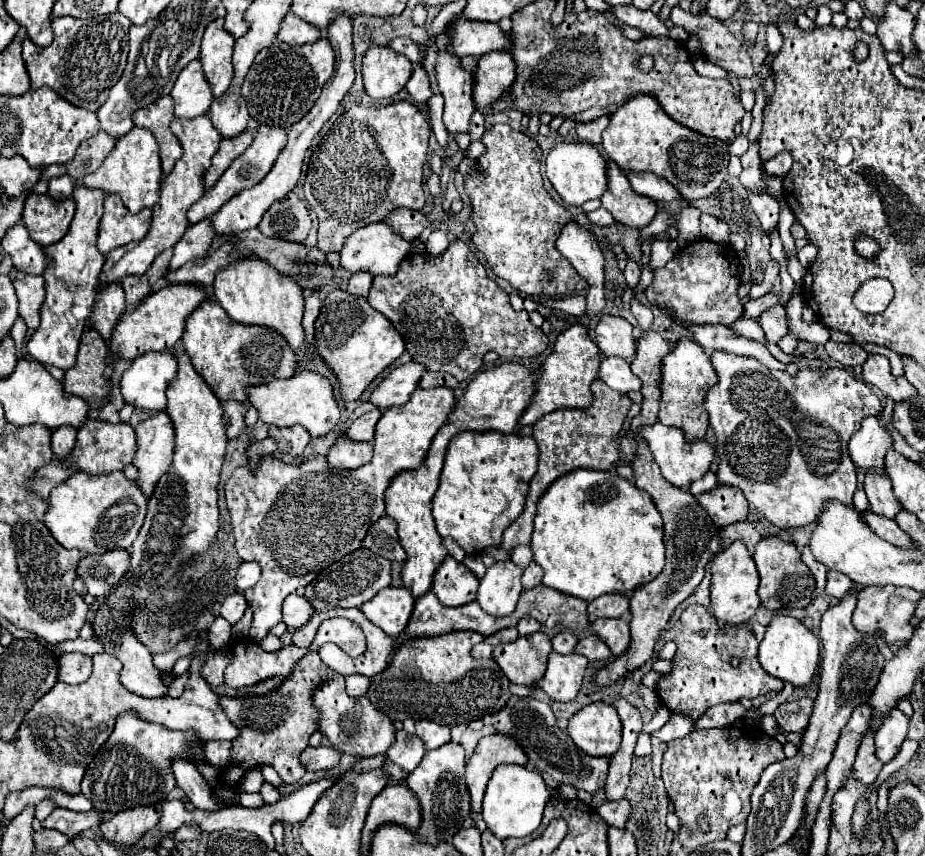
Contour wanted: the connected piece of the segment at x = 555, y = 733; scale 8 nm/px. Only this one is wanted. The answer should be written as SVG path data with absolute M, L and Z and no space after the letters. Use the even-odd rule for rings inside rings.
M510 697L506 707L500 709L498 713L492 715L492 723L496 733L512 737L514 741L520 743L524 753L528 755L528 765L536 771L548 773L554 781L560 785L572 785L576 789L584 789L586 793L594 795L598 793L608 775L608 759L606 757L590 757L584 751L580 751L568 733L560 731L556 725L556 717L550 709L548 703L542 703L532 697Z

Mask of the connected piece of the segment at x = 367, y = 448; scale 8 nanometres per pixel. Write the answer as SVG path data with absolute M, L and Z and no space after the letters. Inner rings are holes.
M338 437L326 459L334 469L358 469L372 459L372 445Z

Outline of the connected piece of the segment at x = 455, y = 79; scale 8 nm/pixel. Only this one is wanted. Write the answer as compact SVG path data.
M448 43L438 53L436 79L446 101L444 125L450 139L456 133L468 133L472 113L476 111L472 101L472 75L460 69L460 59L448 51Z

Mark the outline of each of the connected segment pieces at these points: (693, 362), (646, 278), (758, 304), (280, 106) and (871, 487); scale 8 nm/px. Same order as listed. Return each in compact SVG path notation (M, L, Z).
M686 337L680 339L676 347L666 355L662 365L662 399L660 399L658 421L662 425L682 429L688 441L702 439L708 429L708 415L706 409L702 407L702 399L716 381L718 377L706 351L692 339Z
M644 265L641 268L641 280L637 287L633 289L633 294L636 295L645 291L645 289L651 284L654 274L651 271L649 265Z
M764 295L764 297L758 297L758 299L752 299L746 303L744 311L742 311L742 317L744 319L758 319L758 315L770 307L774 307L778 303L778 295Z
M320 37L316 43L306 45L274 43L256 55L244 79L242 97L246 99L250 115L256 123L290 129L316 103L322 85L330 79L332 71L334 71L334 49L330 47L326 37Z
M866 473L866 481L864 481L864 491L868 495L868 511L894 519L900 511L902 505L898 503L898 499L894 499L892 487L890 487L890 479L886 475L882 477L874 477L870 473Z

